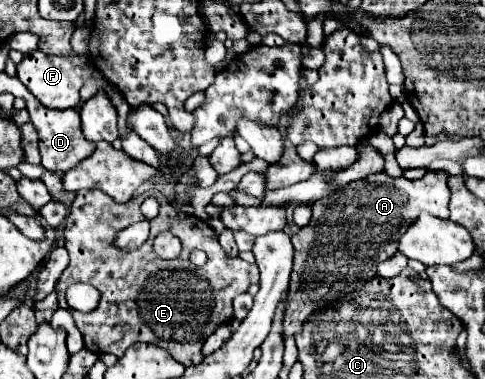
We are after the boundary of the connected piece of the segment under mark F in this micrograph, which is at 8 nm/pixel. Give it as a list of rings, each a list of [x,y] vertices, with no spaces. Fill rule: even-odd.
[[[34,50],[16,64],[16,76],[20,82],[46,106],[46,108],[76,108],[80,106],[80,88],[92,76],[92,60],[88,56],[48,56],[40,50]]]

